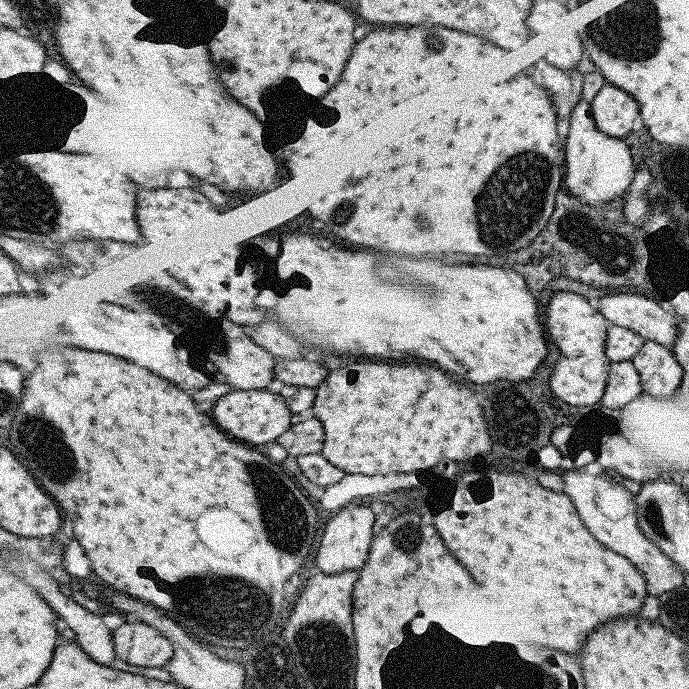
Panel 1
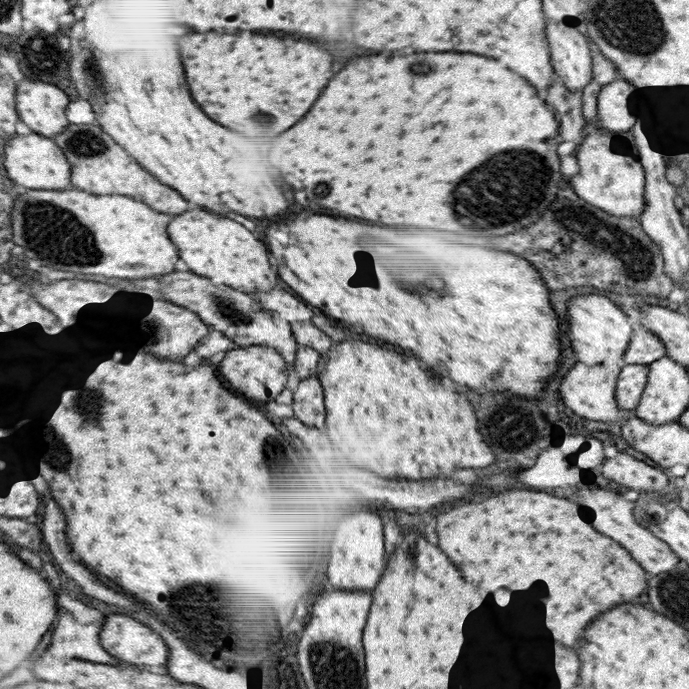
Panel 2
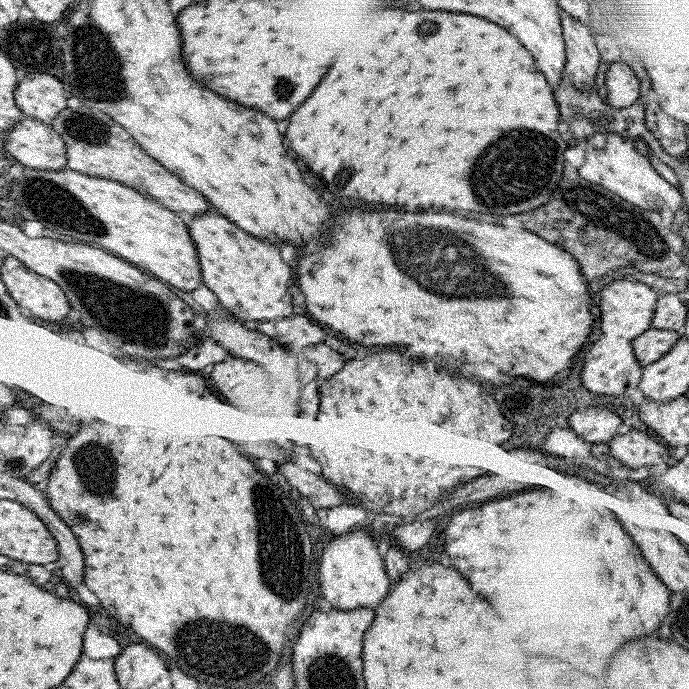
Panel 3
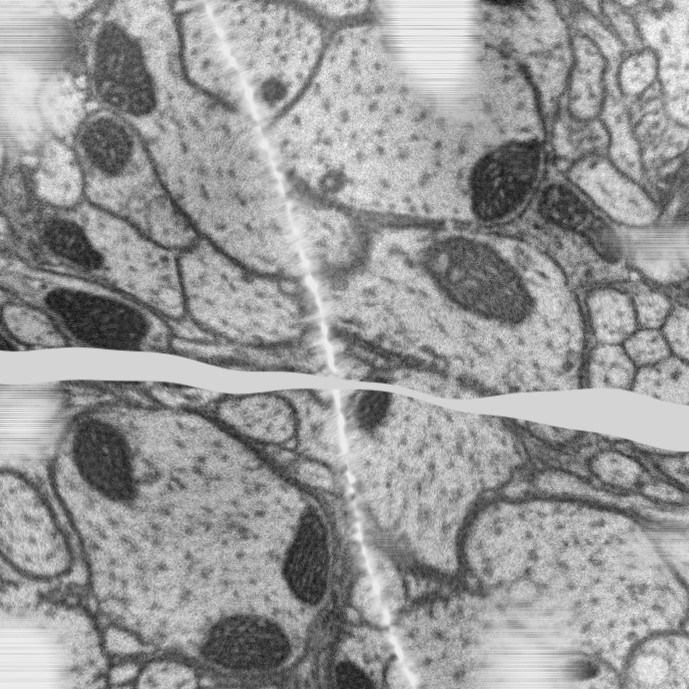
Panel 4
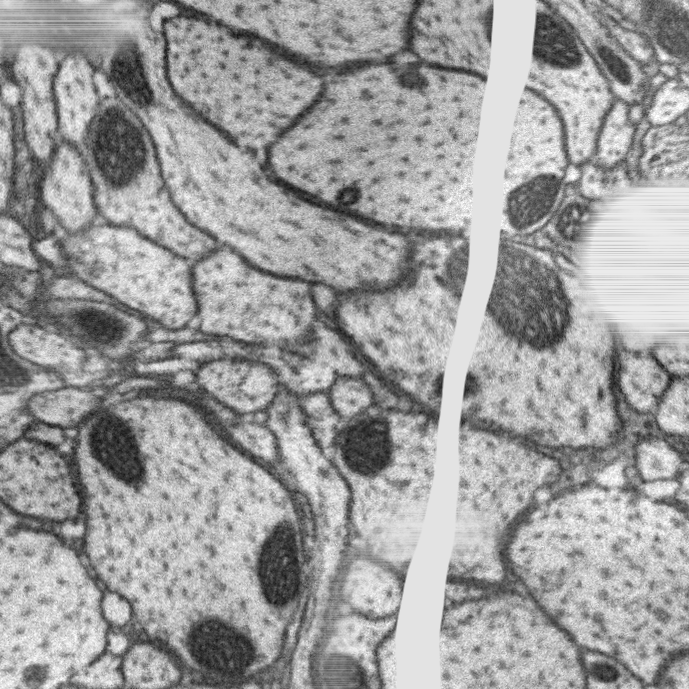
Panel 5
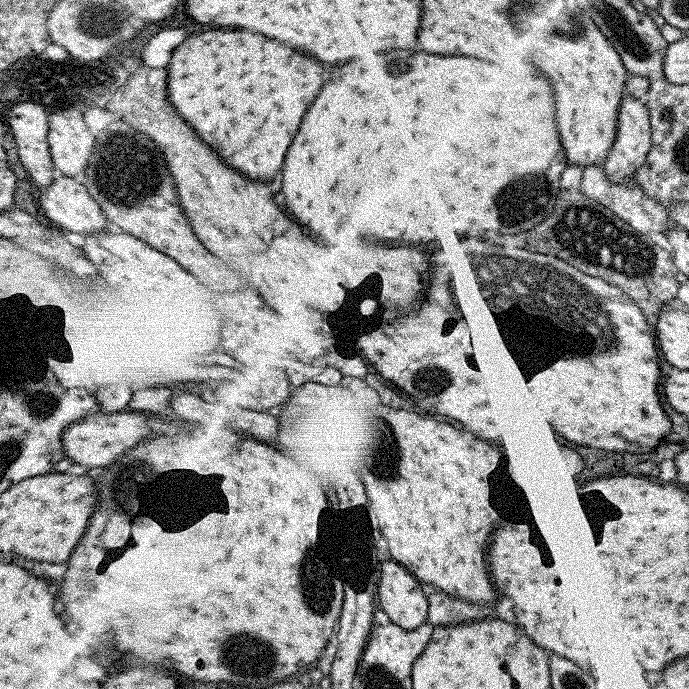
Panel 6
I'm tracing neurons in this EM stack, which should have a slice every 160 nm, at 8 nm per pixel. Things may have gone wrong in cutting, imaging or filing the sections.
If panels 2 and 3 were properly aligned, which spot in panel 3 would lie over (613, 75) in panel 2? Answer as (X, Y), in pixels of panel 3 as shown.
(605, 55)

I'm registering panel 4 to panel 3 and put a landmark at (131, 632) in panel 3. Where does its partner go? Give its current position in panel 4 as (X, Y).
(143, 643)

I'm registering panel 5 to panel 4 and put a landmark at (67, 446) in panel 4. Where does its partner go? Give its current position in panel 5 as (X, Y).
(72, 423)

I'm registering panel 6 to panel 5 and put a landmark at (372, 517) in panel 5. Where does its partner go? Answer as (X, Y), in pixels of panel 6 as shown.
(381, 506)

